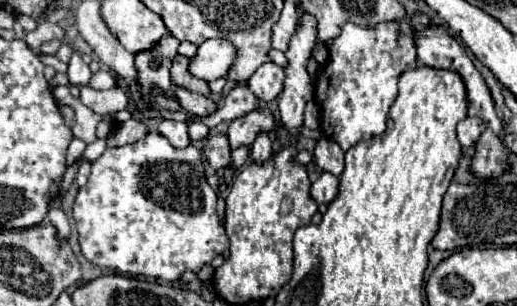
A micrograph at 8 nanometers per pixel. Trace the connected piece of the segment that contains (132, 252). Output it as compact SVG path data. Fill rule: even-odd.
M149 132L135 144L107 148L103 156L93 162L87 184L77 192L73 218L79 230L81 252L91 264L123 276L151 276L173 282L185 270L197 274L205 264L211 264L213 256L221 254L229 246L229 238L225 236L215 206L215 190L205 180L201 152L195 146L173 148L165 136Z

